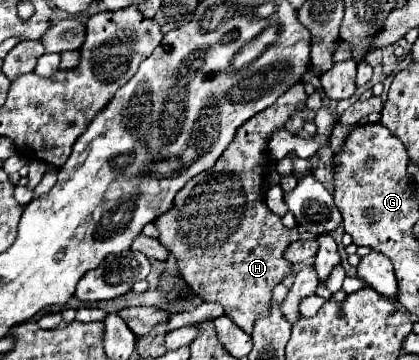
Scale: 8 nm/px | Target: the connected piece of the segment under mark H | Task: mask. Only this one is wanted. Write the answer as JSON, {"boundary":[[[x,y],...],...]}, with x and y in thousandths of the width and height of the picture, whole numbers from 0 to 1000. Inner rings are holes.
{"boundary":[[[714,228],[666,267],[652,294],[589,333],[513,450],[513,467],[446,506],[418,544],[418,578],[365,617],[379,639],[379,672],[422,722],[422,744],[456,806],[484,839],[527,844],[537,878],[589,928],[599,928],[609,883],[642,867],[652,794],[695,756],[695,733],[675,722],[675,694],[714,667],[714,639],[680,633],[671,606],[637,578],[628,517],[656,467],[632,411],[647,378],[709,311],[718,311],[723,339],[752,333],[752,306],[733,300],[728,278],[733,261]]]}

